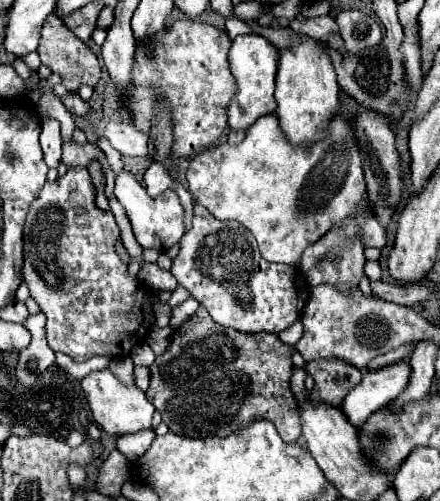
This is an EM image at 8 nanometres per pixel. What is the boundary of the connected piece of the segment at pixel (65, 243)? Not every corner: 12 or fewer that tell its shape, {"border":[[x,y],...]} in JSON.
{"border":[[88,169],[44,183],[22,277],[48,345],[126,357],[154,325]]}

